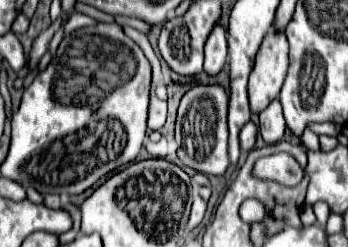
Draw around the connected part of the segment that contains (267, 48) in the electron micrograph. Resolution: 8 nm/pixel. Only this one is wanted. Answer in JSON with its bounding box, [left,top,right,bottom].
[248,29,288,115]

